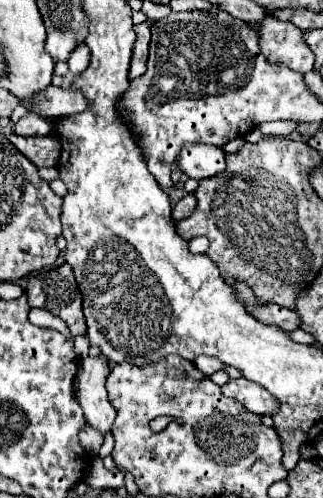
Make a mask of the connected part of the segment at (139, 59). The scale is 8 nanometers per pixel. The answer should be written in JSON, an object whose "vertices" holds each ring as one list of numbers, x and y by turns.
{"vertices":[[141,23,135,25,135,33,137,33,137,41,135,41,135,51,133,51,133,59,131,59,131,69,129,69,129,77,141,77,145,73,145,63,147,63,147,53,149,53,149,23]]}

